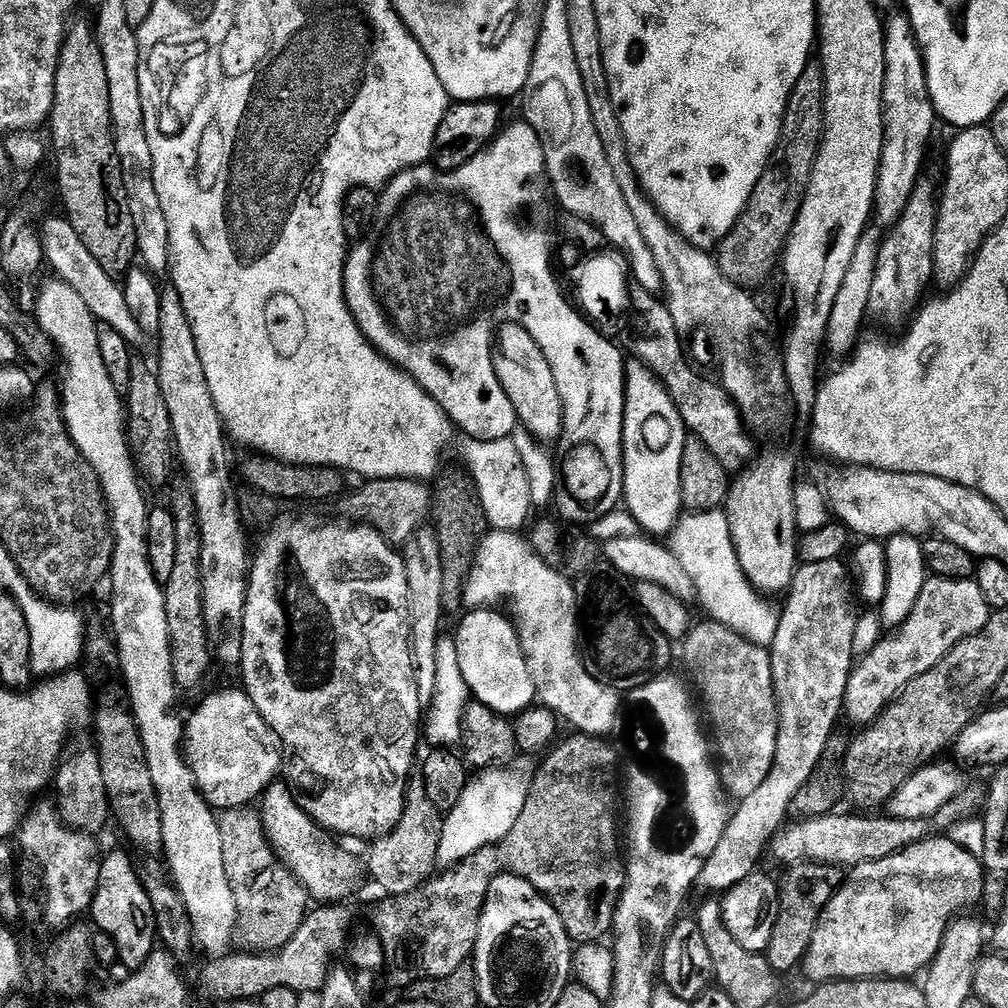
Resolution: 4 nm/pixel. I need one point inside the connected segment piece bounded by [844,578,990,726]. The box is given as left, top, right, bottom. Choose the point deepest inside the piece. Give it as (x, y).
(947, 611)

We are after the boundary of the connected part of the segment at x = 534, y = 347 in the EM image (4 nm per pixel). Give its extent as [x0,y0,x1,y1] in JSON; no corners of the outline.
[494,323,563,442]

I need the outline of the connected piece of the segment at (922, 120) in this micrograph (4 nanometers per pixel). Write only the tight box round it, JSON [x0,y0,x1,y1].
[874,14,938,230]

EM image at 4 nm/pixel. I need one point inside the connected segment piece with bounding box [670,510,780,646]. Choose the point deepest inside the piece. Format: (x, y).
(702, 541)

